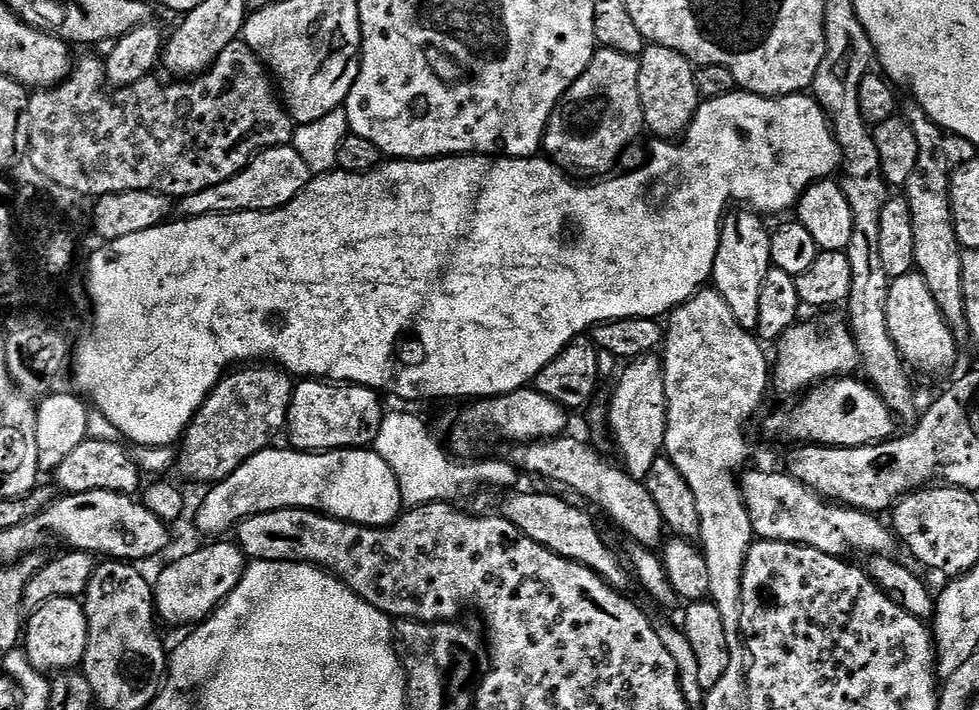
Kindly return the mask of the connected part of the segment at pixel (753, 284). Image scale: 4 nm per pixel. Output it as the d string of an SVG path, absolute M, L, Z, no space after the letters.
M746 213L738 222L738 236L721 245L713 264L712 280L715 289L732 310L735 318L745 326L752 325L762 312L764 283L772 270L772 241L761 217Z

